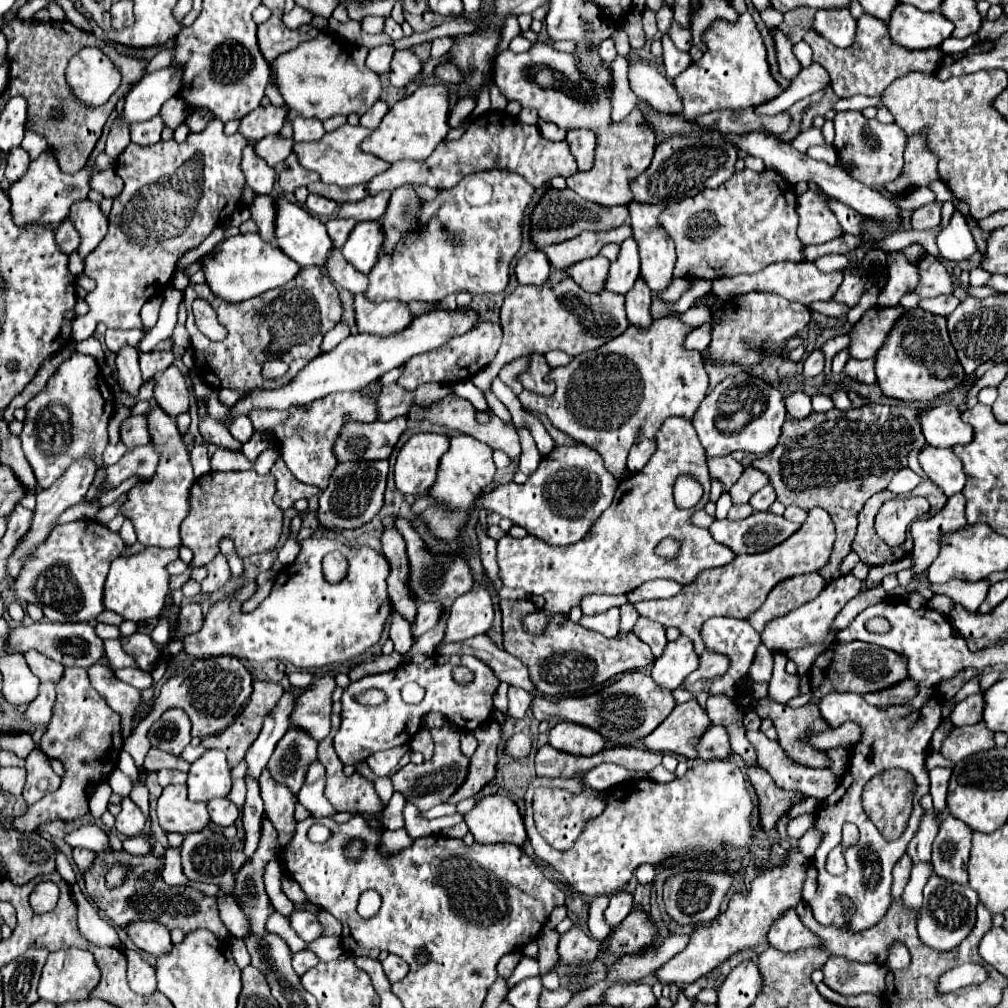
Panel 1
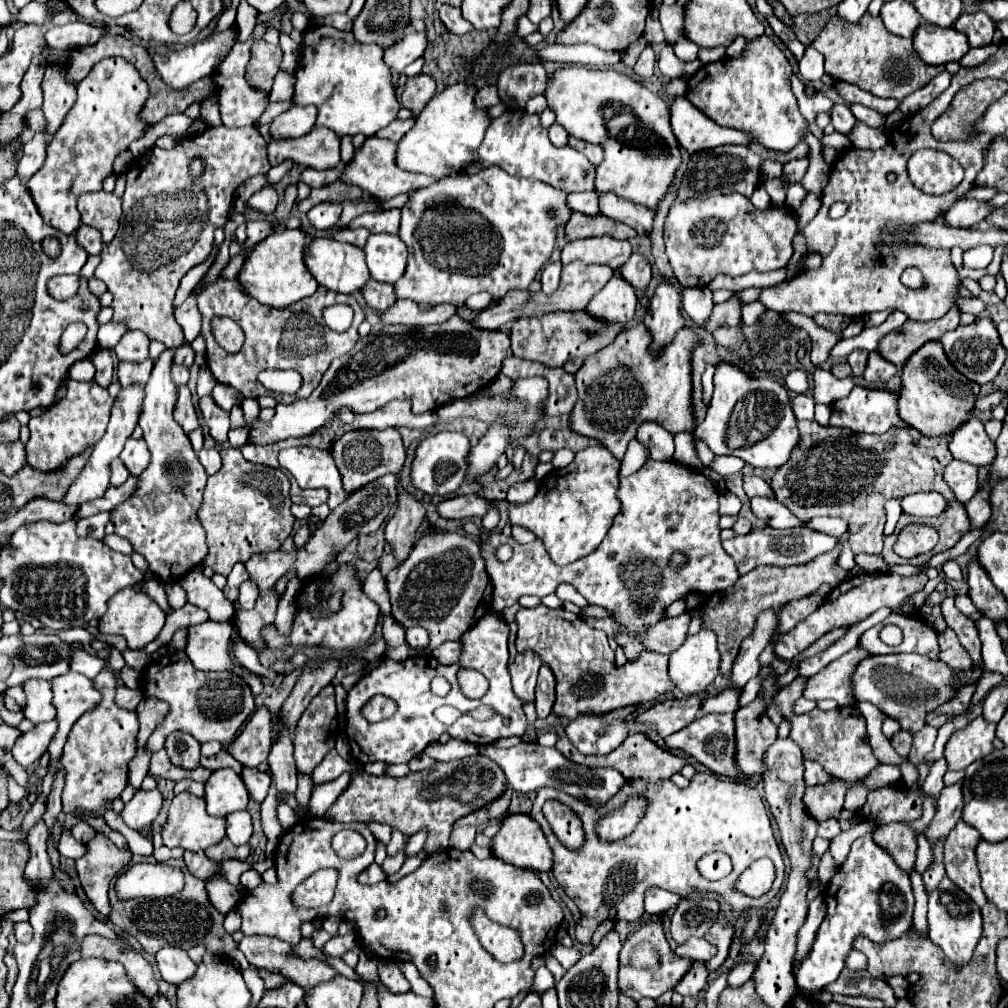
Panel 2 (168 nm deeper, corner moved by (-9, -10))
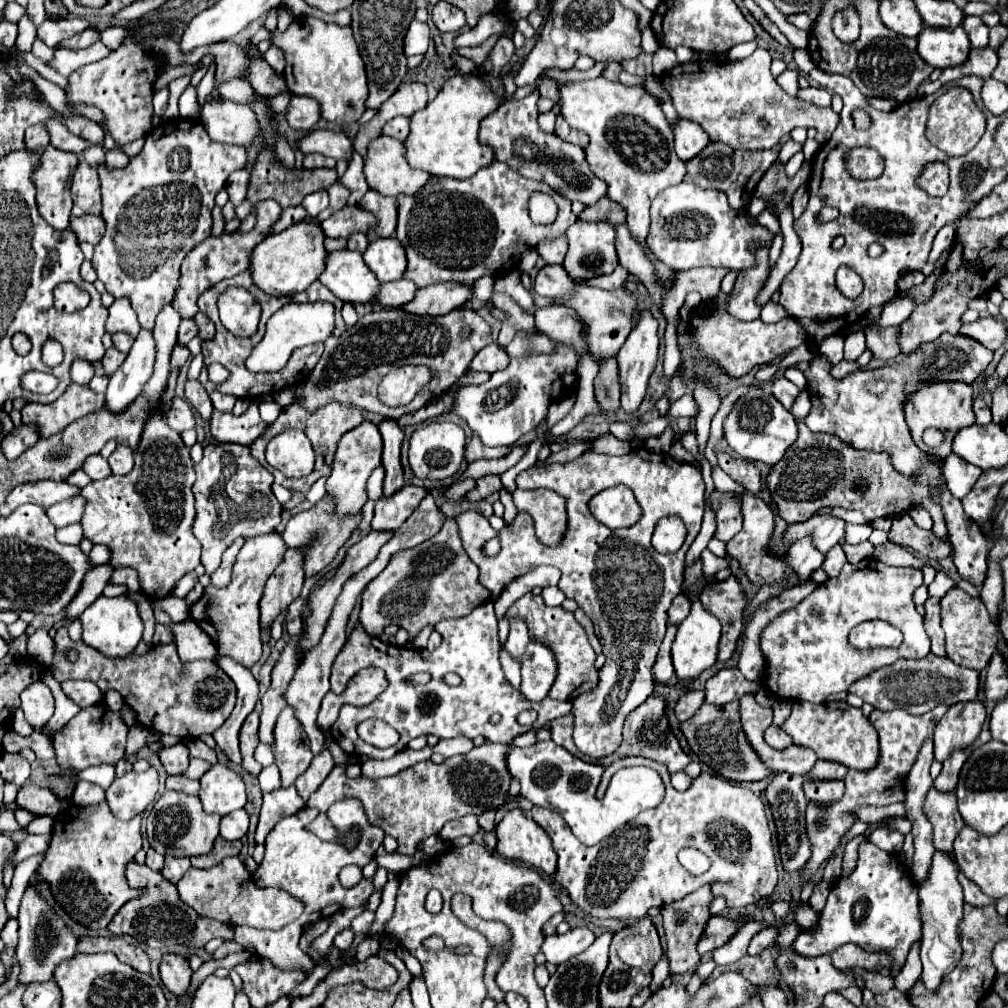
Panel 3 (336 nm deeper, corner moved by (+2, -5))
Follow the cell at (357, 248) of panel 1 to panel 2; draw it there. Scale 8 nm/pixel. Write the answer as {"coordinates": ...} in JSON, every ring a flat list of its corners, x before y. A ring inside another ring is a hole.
{"coordinates":[[371,235,363,251,375,281,395,283,405,273,407,247,397,235]]}

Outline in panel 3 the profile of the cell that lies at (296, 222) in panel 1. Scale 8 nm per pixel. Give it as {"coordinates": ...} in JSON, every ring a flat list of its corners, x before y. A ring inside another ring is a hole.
{"coordinates":[[334,250,326,256,320,282,344,302,372,302,378,280,362,260,358,250]]}

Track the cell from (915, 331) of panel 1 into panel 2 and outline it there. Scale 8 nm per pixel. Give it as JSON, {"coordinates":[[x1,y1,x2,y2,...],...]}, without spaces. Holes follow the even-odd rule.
{"coordinates":[[933,341,913,353,909,363,903,367,901,375,901,399,899,399,899,417,925,437,951,435,963,423,971,419,973,403,979,393,979,385,965,379,955,367,945,359,941,343]]}

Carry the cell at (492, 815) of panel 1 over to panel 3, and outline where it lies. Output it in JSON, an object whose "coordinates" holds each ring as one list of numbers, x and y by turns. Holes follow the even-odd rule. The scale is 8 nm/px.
{"coordinates":[[514,808,496,826,496,852,508,860,526,862,546,874,556,870,556,854,546,832,532,820,530,812]]}

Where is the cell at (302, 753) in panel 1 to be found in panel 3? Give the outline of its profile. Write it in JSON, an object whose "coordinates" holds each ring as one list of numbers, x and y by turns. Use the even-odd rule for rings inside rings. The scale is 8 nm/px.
{"coordinates":[[294,785,279,788,271,793,263,794,255,840,264,844,266,836,284,817,295,814,304,806,304,800,298,794]]}

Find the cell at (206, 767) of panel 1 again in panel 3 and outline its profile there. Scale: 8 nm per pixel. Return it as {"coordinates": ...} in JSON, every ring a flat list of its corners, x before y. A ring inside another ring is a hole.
{"coordinates":[[214,764,200,778,200,800,208,814,226,816,246,804,242,778,224,764]]}

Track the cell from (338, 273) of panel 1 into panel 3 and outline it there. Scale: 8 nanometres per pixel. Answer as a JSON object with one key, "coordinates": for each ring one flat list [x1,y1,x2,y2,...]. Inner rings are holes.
{"coordinates":[[394,280,394,282,382,282,378,288,378,302,384,308,398,308,414,298,416,286,410,280]]}

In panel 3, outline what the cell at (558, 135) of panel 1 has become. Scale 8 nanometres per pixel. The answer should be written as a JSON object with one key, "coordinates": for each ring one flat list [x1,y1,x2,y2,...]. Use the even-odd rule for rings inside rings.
{"coordinates":[[546,112,546,114,540,114,538,116,538,124,540,128,546,132,546,134,552,134,554,132,554,122,556,122,556,114,554,112]]}

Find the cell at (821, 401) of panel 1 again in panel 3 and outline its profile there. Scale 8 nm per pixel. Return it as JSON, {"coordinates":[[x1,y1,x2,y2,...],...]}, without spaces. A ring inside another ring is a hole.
{"coordinates":[[804,390,800,396,798,396,798,400,794,402,794,408,792,408,792,414,796,416,796,418,800,418,800,420,804,420,804,416,808,414,812,410,812,404,810,404,810,398,808,398,808,392]]}

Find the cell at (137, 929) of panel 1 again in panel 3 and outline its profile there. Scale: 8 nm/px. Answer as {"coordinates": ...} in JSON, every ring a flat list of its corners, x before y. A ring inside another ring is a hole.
{"coordinates":[[164,954,160,962,160,976,164,986,174,994,180,996,186,992,190,984,192,970,188,966,188,960,180,954]]}

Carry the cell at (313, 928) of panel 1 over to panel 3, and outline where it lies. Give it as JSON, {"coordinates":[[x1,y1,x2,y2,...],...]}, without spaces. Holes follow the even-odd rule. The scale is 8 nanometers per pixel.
{"coordinates":[[346,928,346,930,342,930,342,932,336,934,336,938,334,938,334,946,340,948,340,950,348,950,350,944,352,944,352,940,354,940,354,932,352,932,350,928]]}

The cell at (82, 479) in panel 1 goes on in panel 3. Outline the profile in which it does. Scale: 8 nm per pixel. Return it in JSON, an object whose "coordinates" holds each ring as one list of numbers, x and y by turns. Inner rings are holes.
{"coordinates":[[140,330,124,364,110,376,106,390,106,410,122,414,140,394,154,368,154,338,150,330]]}

